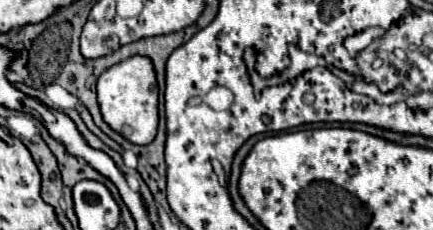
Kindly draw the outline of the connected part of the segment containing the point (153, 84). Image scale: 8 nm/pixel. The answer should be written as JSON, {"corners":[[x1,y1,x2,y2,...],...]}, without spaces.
{"corners":[[135,55,129,57,107,71,97,79,97,103,105,123,123,135,129,143,149,145,157,135,159,111,157,111,157,81,151,59]]}

